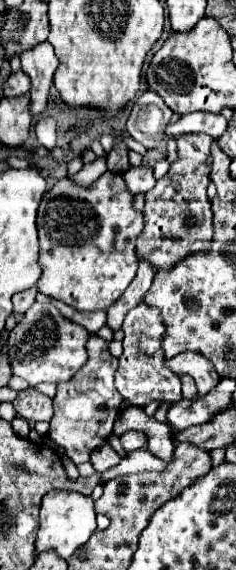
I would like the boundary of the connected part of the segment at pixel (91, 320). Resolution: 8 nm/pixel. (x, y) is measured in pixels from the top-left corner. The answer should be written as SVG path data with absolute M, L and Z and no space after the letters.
M53 300L53 304L61 310L61 314L63 314L65 318L69 318L69 320L71 320L71 322L75 322L75 324L85 326L91 334L95 334L95 332L105 324L105 320L107 320L105 310L81 312L81 310L73 310L71 306L67 306L67 304L63 304L63 302L57 302L57 300Z

